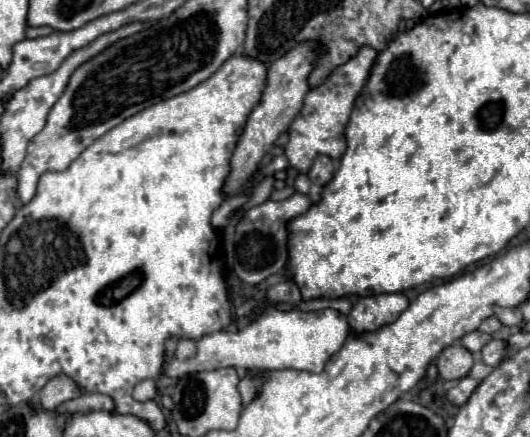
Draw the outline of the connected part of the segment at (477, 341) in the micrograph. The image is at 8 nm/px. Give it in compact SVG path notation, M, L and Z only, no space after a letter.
M472 331L472 333L466 333L462 337L462 345L468 349L468 351L480 351L492 337L488 333L482 333L482 331Z

